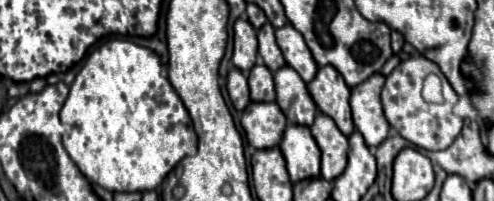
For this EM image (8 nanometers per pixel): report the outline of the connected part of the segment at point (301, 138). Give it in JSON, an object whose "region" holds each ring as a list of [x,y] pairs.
{"region":[[[288,124],[280,142],[280,152],[286,160],[292,184],[320,176],[320,148],[306,126]]]}

